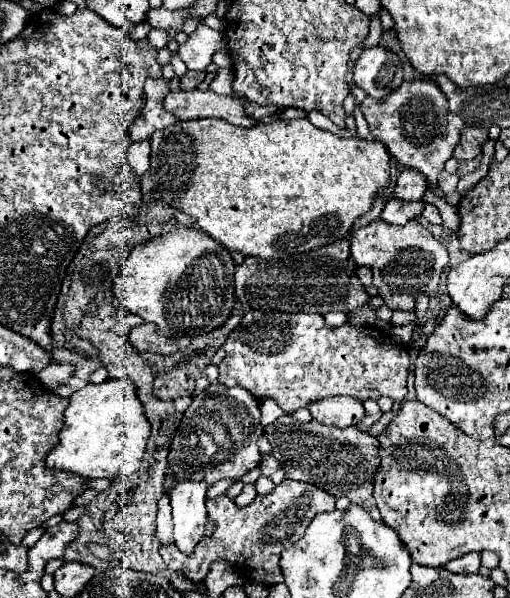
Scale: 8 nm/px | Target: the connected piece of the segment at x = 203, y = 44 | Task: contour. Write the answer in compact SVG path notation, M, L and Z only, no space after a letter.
M201 24L197 32L193 32L193 36L189 36L189 40L179 46L179 56L189 70L205 72L211 64L213 54L219 52L223 46L225 34Z

